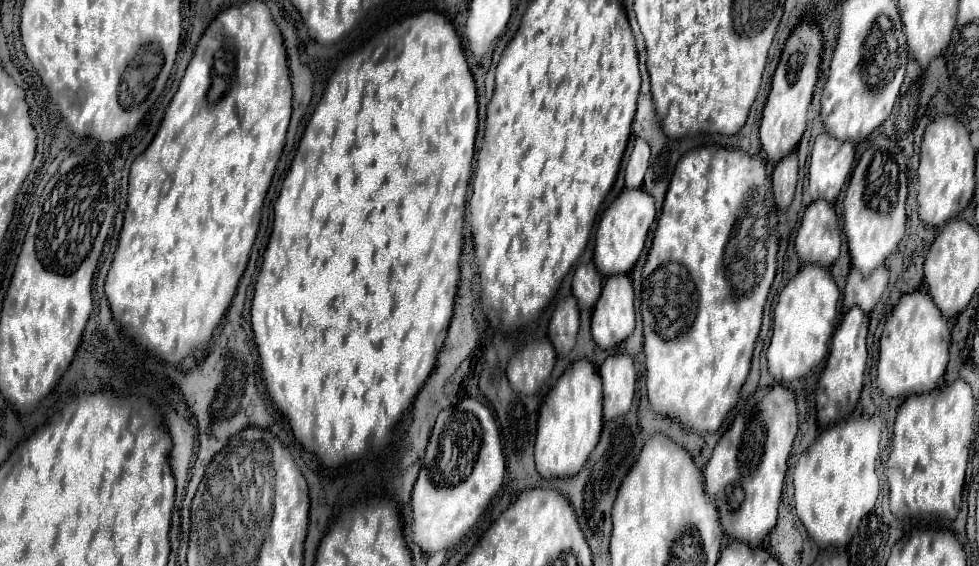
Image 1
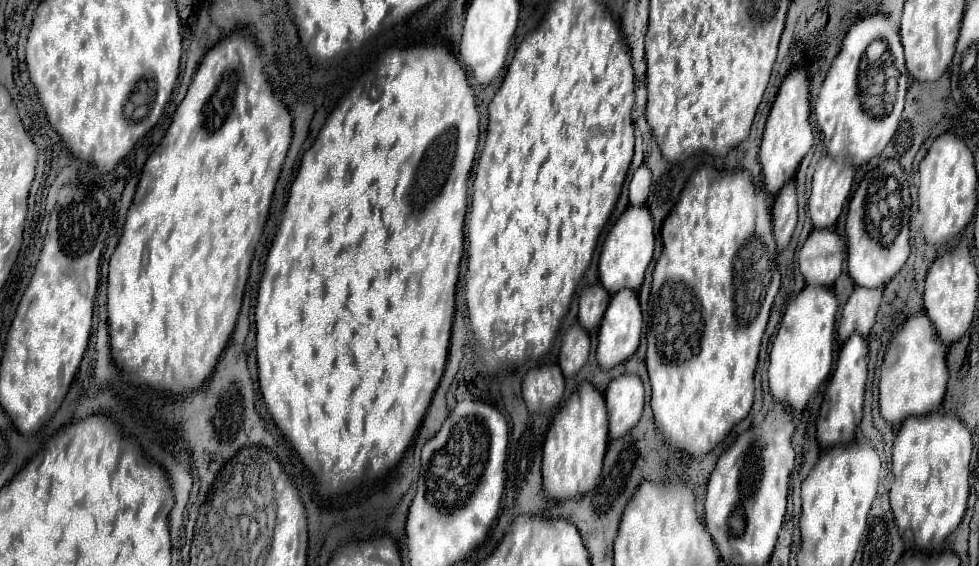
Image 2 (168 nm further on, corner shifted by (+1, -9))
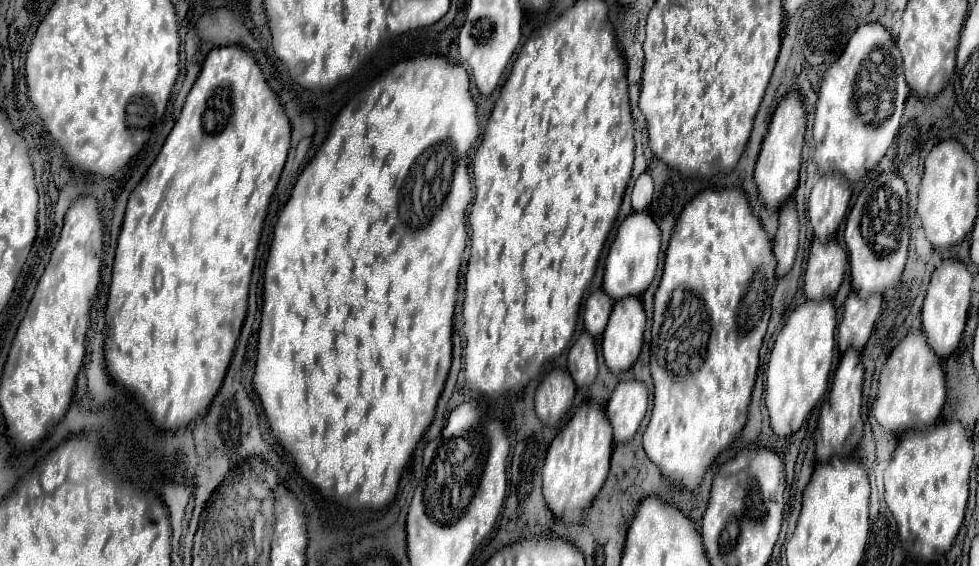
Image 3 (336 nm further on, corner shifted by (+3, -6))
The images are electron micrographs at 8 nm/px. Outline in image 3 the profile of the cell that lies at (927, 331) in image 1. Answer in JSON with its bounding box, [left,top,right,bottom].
[873,329,945,433]

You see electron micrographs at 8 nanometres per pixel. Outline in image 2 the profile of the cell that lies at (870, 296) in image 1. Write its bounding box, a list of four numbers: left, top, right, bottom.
[839,288,883,342]

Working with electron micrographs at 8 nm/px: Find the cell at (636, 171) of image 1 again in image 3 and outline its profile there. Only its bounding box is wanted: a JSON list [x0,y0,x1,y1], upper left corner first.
[631,171,653,211]

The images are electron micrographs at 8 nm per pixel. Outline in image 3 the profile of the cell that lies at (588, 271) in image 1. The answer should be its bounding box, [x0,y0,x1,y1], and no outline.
[583,291,613,337]

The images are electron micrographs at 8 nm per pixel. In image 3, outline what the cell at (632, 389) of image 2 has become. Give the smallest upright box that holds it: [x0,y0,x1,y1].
[607,379,647,443]

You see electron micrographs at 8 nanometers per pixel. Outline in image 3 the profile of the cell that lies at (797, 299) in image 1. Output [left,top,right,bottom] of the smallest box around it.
[765,299,837,435]

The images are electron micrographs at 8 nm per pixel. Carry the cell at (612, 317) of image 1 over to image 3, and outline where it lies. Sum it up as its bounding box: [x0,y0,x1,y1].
[601,297,645,373]

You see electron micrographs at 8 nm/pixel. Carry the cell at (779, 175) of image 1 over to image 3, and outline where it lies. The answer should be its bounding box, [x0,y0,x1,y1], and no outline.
[773,199,799,275]

